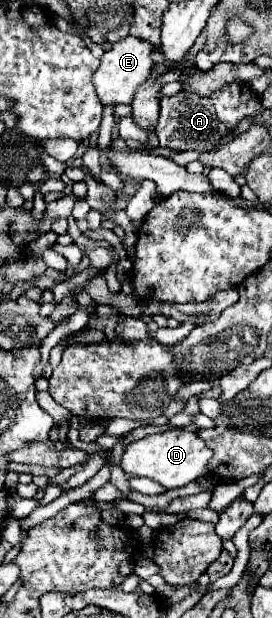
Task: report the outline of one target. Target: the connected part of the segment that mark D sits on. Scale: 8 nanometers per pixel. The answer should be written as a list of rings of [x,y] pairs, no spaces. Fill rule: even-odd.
[[[172,429],[130,443],[122,455],[120,467],[136,477],[150,477],[156,483],[164,485],[166,489],[176,489],[206,475],[210,459],[212,459],[212,449],[206,447],[206,443],[196,433]]]

